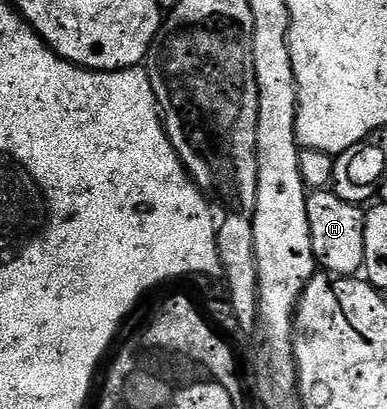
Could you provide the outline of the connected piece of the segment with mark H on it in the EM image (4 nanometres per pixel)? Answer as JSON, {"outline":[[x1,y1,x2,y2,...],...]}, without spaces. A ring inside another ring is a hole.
{"outline":[[331,189,314,191,307,201,307,221,311,221,311,245,322,272,334,277,353,277,364,268,365,211,358,204,343,201]]}

